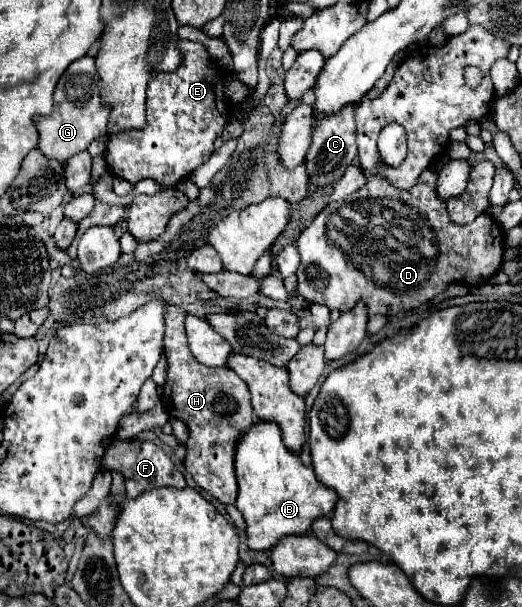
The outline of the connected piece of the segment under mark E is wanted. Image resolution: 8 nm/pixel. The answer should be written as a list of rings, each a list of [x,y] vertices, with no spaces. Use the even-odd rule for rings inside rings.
[[[180,41],[180,49],[184,51],[184,63],[172,71],[152,79],[148,85],[148,101],[146,101],[146,119],[148,125],[144,129],[126,131],[120,135],[110,137],[106,149],[106,163],[112,175],[126,179],[128,183],[136,185],[142,179],[154,179],[164,187],[176,187],[178,181],[188,177],[196,167],[200,167],[212,153],[214,141],[222,135],[224,125],[228,121],[228,101],[224,97],[224,77],[216,65],[208,59],[208,51],[192,41]]]

